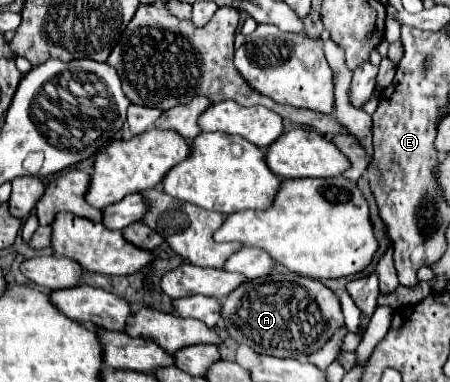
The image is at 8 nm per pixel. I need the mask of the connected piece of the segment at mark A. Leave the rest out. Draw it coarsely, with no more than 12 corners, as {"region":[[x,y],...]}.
{"region":[[281,272],[221,302],[235,342],[307,358],[343,324],[337,294]]}

